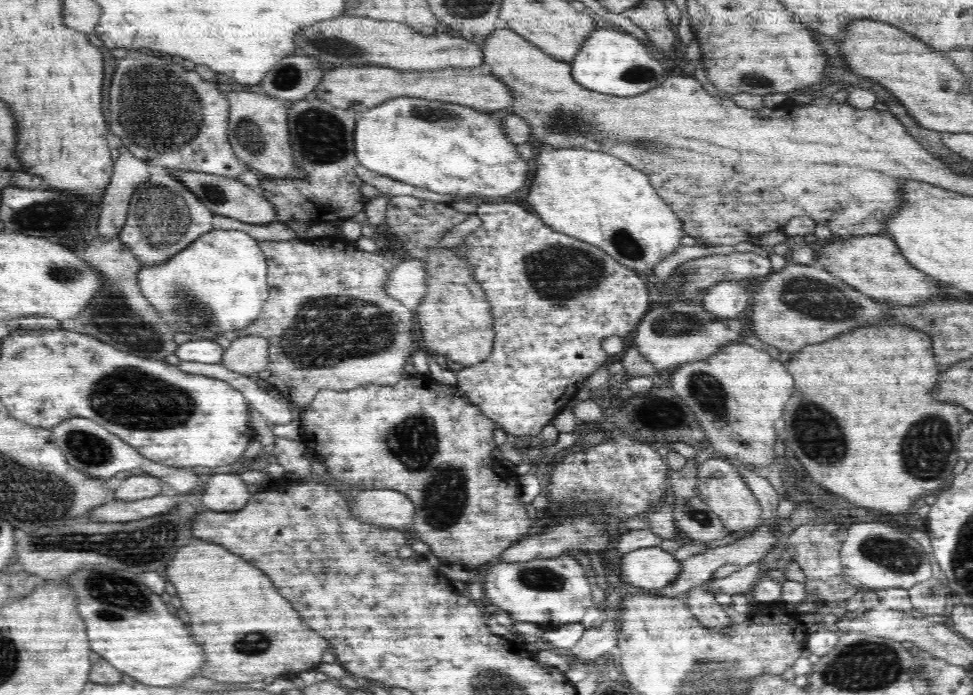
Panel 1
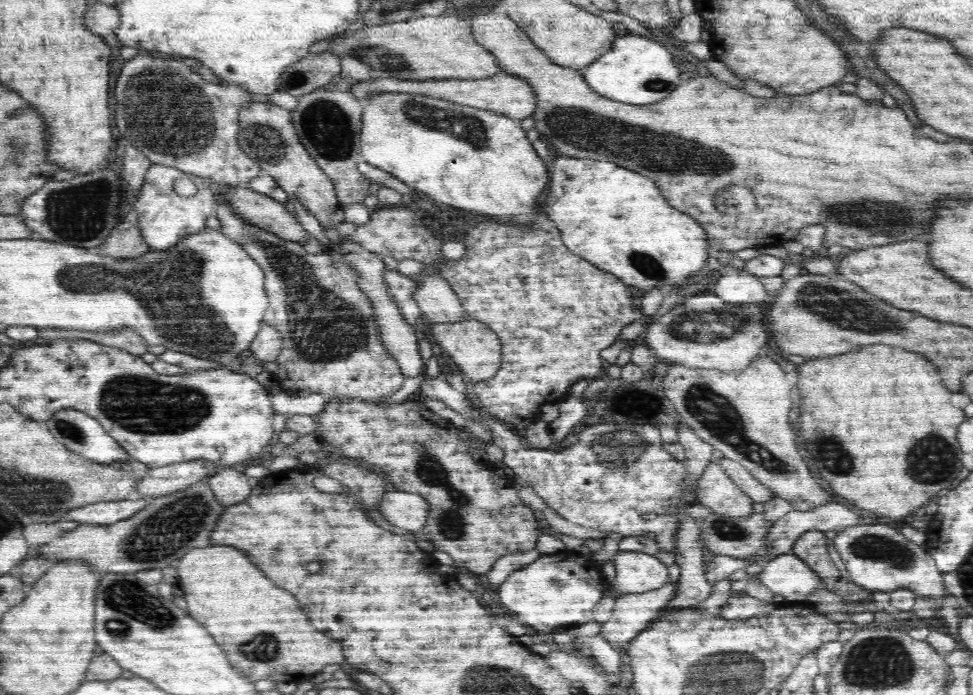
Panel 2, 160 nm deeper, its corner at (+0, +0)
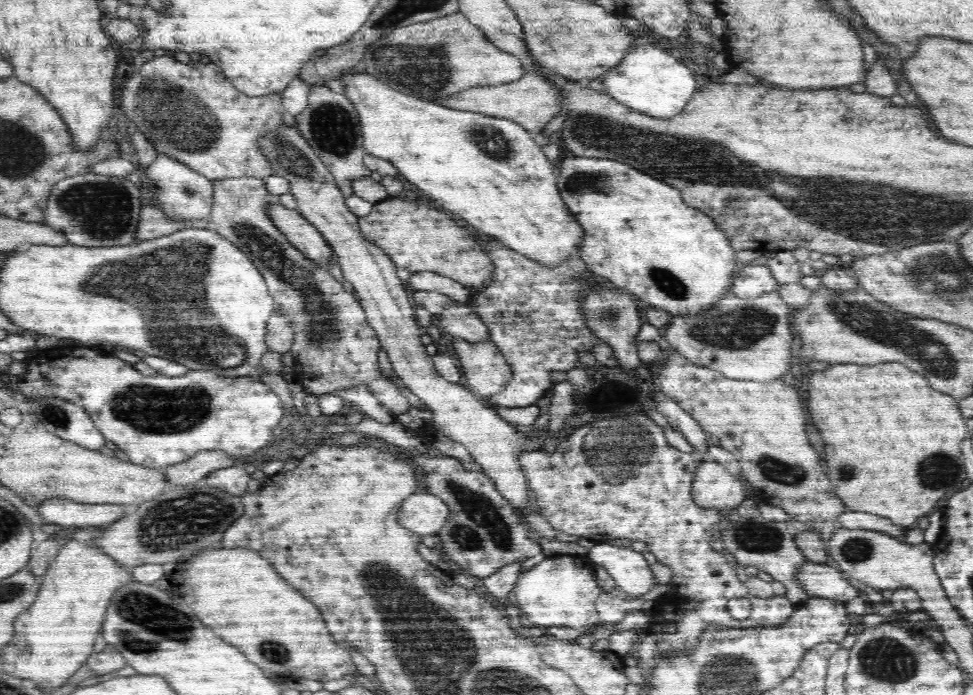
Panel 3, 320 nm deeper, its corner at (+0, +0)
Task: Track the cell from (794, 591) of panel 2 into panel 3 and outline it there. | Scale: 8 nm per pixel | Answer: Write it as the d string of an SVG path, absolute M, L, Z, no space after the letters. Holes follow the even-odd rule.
M807 561L799 569L796 581L806 589L810 598L826 598L847 604L859 597L860 590L852 586L842 572L825 564Z

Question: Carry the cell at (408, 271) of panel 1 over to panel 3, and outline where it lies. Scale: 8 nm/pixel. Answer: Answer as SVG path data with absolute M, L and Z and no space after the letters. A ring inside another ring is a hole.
M464 303L448 304L442 310L441 324L454 338L461 338L468 342L491 342L490 332L476 312Z

